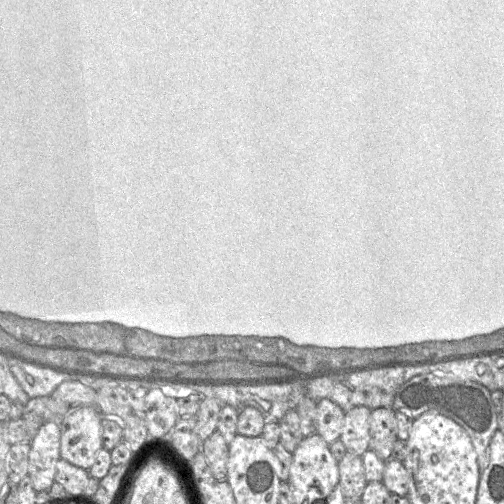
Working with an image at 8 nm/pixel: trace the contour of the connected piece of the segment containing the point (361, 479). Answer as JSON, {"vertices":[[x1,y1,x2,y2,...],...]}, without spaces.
{"vertices":[[350,452,338,462,339,481,345,498,361,498,367,485,362,458]]}

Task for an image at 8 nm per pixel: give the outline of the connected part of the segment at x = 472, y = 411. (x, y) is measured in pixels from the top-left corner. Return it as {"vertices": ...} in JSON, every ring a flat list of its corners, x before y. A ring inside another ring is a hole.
{"vertices":[[421,373,407,381,400,387,400,389,395,394,392,408,395,412,403,412,412,419,419,417,423,413,439,413,452,419,458,425,460,425,470,437,472,445,476,452,480,469,482,468,485,459,486,467,488,466,489,445,494,433,499,428,499,415,498,410,492,402,491,391,489,391,480,383,471,380,441,377,439,375,436,375,435,373]]}

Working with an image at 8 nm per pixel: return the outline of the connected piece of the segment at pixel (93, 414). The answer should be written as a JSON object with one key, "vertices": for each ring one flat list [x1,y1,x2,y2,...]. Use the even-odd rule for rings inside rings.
{"vertices":[[79,407,59,421,60,457,89,470,102,448,102,415,96,407]]}

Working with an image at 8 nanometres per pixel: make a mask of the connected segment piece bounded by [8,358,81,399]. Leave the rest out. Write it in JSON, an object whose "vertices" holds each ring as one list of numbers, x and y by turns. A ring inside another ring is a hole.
{"vertices":[[8,358,8,367,30,399,50,396,63,382,78,382,78,375,58,372]]}

